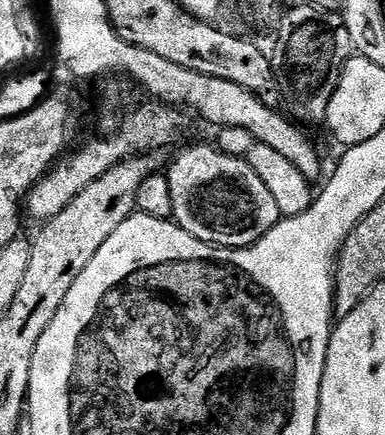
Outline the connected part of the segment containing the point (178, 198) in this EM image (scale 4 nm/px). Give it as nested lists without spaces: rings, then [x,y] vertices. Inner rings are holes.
[[[194,145],[168,165],[173,220],[188,235],[222,249],[243,249],[262,238],[283,216],[272,191],[245,156],[223,153],[210,145]]]

